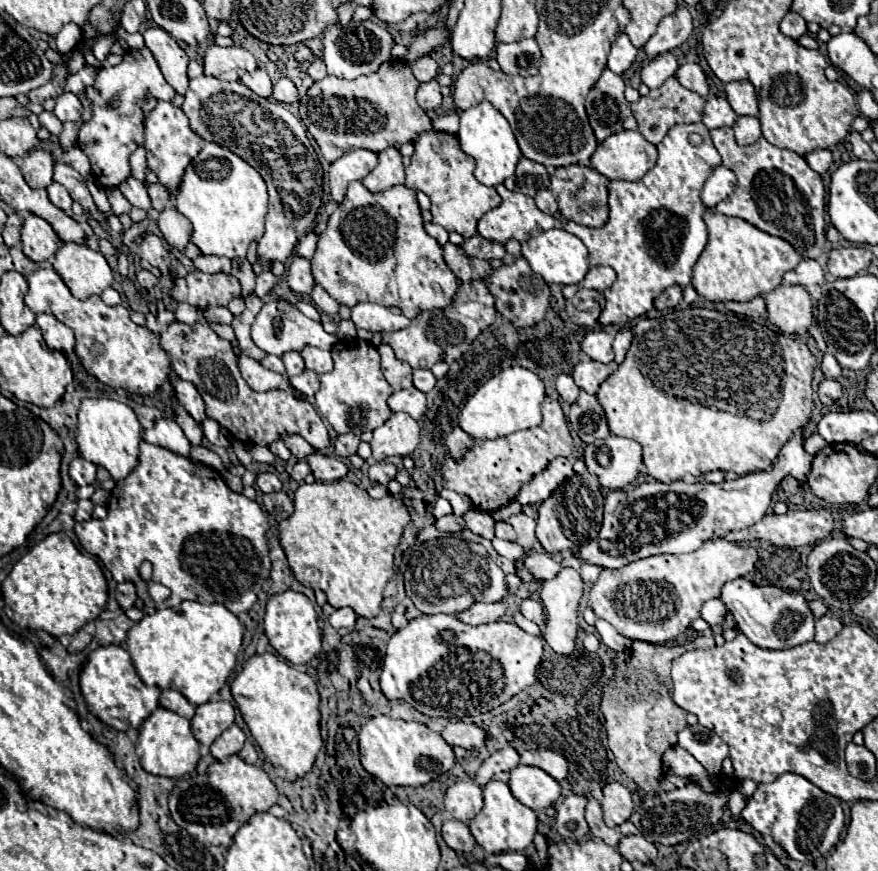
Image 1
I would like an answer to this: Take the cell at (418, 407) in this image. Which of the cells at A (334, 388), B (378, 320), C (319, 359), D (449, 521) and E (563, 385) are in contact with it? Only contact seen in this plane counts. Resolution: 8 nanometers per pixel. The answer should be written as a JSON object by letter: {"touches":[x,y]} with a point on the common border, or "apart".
{"A":{"touches":[387,403]},"B":"apart","C":"apart","D":"apart","E":"apart"}

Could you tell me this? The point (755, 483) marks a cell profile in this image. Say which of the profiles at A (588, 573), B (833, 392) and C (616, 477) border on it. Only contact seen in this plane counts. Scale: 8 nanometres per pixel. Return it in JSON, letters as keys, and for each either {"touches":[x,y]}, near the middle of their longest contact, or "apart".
{"A":{"touches":[595,563]},"B":"apart","C":{"touches":[622,488]}}

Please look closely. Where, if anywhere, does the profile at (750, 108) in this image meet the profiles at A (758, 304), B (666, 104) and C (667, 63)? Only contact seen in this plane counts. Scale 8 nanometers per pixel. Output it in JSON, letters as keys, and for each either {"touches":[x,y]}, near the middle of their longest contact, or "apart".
{"A":"apart","B":"apart","C":"apart"}

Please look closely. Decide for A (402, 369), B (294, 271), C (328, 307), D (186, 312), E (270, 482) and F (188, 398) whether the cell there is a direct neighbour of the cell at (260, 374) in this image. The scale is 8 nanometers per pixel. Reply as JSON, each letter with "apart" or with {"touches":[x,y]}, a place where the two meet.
{"A":"apart","B":"apart","C":"apart","D":"apart","E":"apart","F":"apart"}

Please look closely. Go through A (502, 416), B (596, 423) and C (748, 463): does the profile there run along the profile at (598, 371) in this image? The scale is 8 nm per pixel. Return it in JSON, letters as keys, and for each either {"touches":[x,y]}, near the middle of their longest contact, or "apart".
{"A":"apart","B":{"touches":[587,392]},"C":{"touches":[604,380]}}

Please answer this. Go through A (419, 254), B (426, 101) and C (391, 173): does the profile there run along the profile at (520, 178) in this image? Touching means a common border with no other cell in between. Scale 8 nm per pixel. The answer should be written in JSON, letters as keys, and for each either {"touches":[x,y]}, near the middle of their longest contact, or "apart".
{"A":"apart","B":"apart","C":"apart"}

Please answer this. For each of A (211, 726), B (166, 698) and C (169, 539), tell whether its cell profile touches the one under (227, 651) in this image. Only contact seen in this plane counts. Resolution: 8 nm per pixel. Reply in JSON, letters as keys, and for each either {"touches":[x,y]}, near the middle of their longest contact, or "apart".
{"A":{"touches":[204,702]},"B":{"touches":[180,693]},"C":{"touches":[200,603]}}

